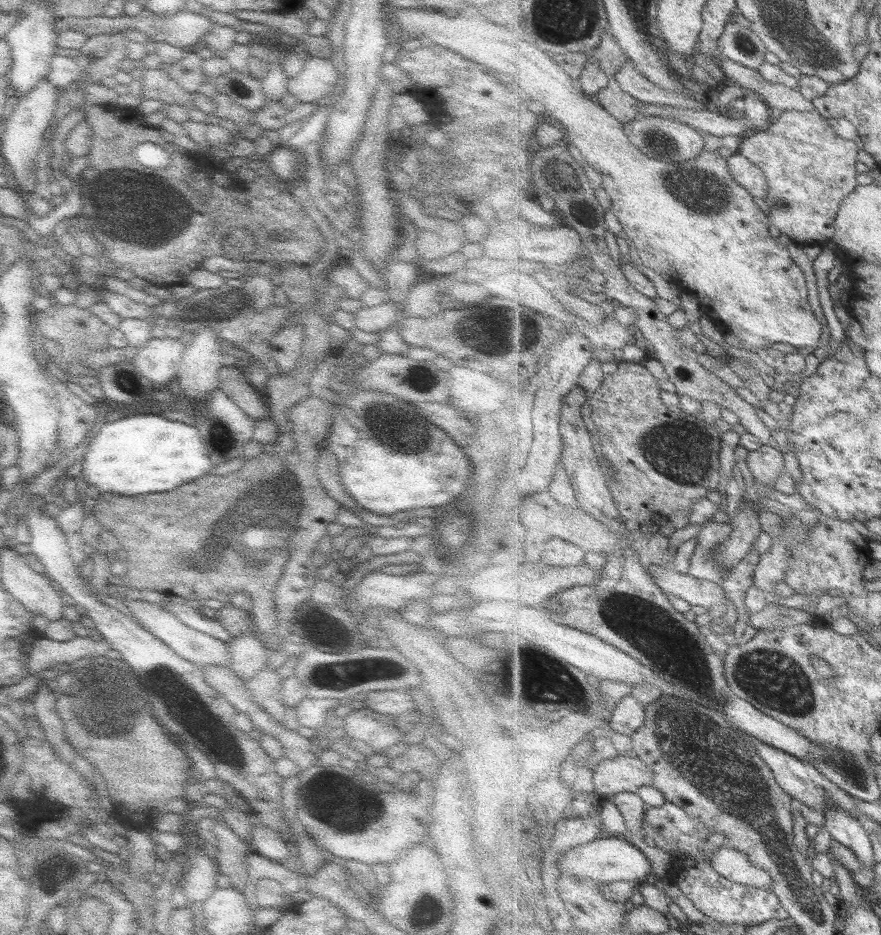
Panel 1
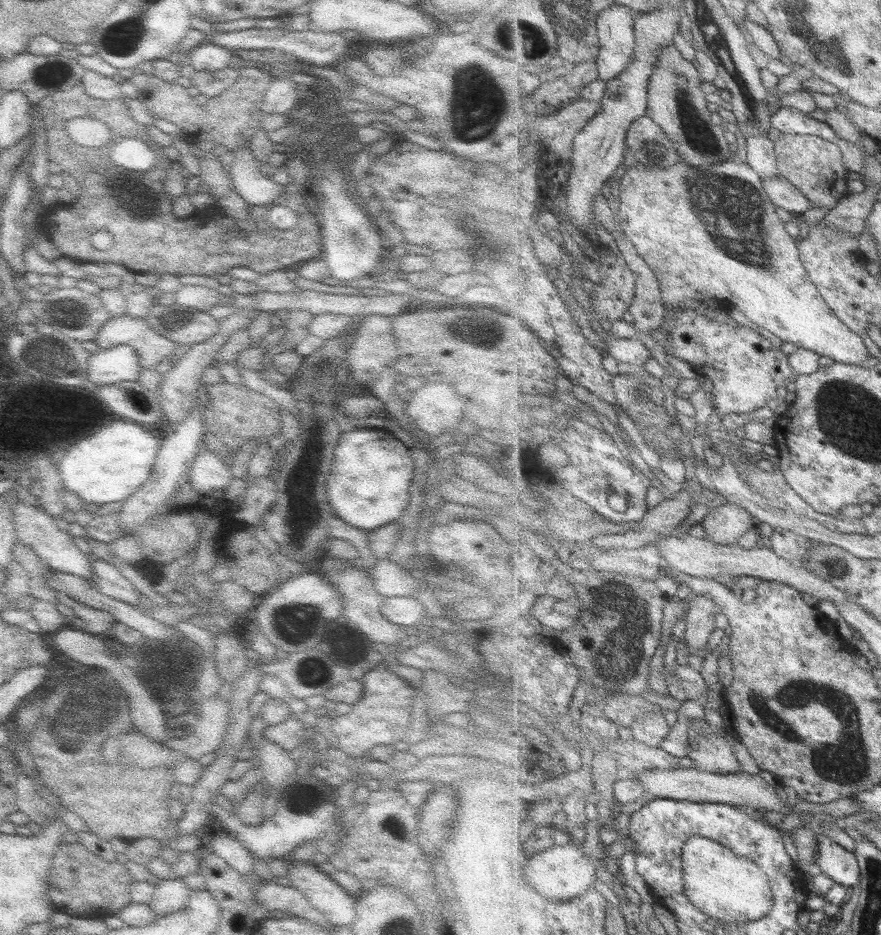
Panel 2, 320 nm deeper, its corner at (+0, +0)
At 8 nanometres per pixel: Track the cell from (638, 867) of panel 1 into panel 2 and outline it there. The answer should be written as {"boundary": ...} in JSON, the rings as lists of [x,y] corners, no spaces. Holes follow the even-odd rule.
{"boundary":[[[572,842],[566,845],[554,845],[541,851],[541,866],[527,866],[525,880],[533,884],[533,890],[545,896],[547,900],[569,901],[585,895],[597,880],[595,862],[598,858],[589,855],[583,846],[577,847]]]}

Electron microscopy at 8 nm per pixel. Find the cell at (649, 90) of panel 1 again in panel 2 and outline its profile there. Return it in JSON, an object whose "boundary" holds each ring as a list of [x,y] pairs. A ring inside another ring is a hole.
{"boundary":[[[613,4],[603,9],[597,19],[601,49],[596,58],[598,79],[608,83],[616,79],[636,57],[633,9]]]}

